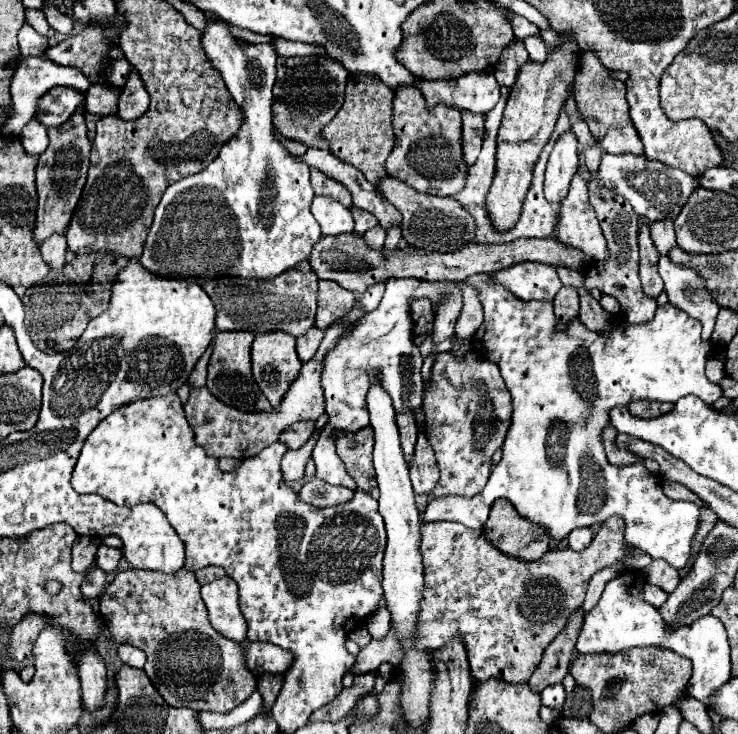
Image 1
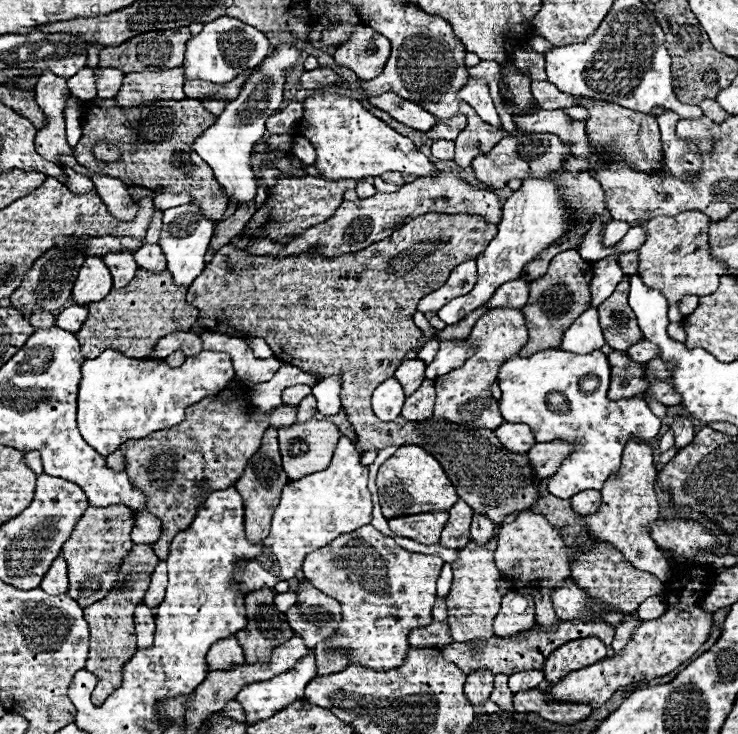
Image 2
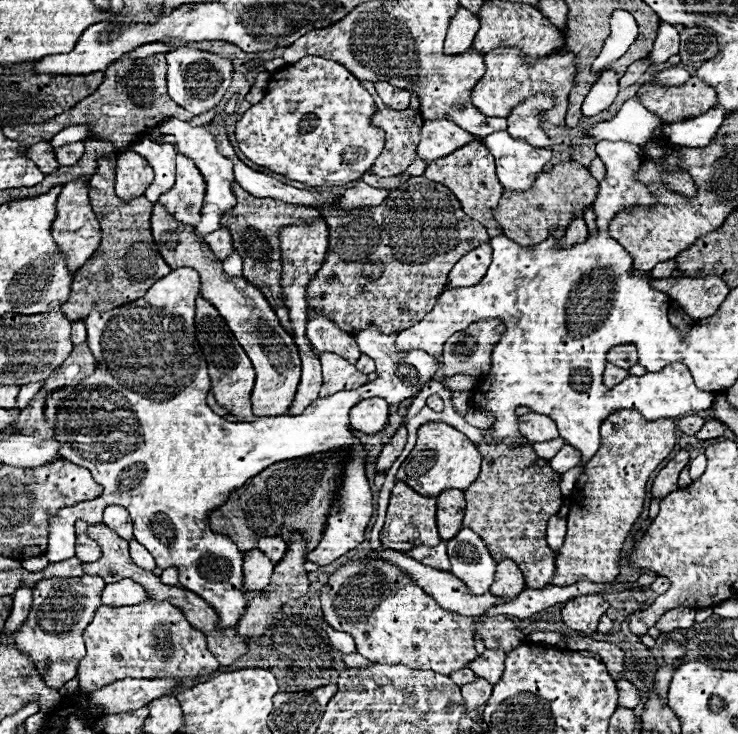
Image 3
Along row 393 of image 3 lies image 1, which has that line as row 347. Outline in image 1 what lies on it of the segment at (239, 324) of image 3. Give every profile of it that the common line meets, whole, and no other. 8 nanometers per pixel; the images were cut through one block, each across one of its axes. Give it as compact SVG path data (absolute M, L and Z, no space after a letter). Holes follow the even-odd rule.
M264 332L256 334L252 344L252 372L254 380L260 386L262 394L270 400L272 406L280 404L284 392L288 390L288 384L298 376L302 368L302 360L296 354L296 338L286 332Z

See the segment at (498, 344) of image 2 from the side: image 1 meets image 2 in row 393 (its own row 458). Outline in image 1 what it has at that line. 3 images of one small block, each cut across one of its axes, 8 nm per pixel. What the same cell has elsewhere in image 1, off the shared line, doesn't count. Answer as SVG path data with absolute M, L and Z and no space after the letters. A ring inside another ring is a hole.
M474 350L464 356L438 352L422 408L426 414L428 442L436 452L440 468L440 480L430 496L474 496L482 492L490 476L492 454L502 448L512 416L510 392L496 364L484 360Z

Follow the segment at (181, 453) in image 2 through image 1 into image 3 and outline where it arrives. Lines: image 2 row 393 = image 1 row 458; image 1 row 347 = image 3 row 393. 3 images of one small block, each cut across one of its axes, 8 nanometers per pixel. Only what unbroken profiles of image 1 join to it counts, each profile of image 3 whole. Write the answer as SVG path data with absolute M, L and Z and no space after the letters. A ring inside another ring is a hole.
M324 352L320 356L320 362L322 362L322 376L324 376L320 396L336 394L340 390L352 390L366 382L366 376L360 370L356 370L354 364L350 364L338 354Z

